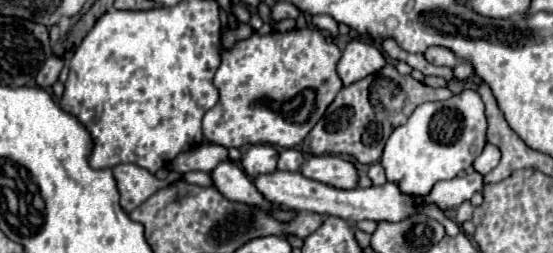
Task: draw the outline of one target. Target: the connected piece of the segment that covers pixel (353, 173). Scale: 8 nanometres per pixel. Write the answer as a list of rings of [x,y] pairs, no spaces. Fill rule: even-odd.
[[[312,156],[300,170],[306,178],[330,184],[334,188],[356,188],[358,186],[358,170],[350,160],[342,156]]]

